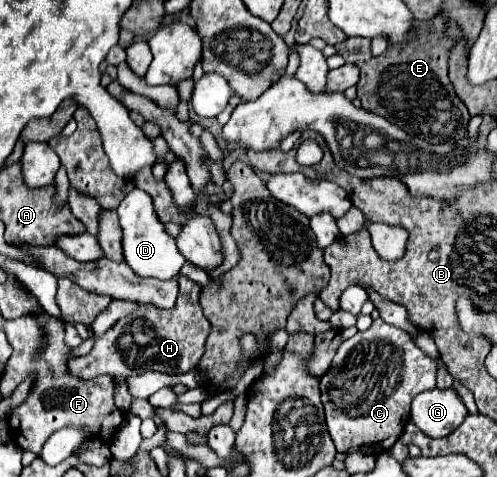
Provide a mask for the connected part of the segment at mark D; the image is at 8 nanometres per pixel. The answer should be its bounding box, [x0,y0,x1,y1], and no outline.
[116,187,186,279]

